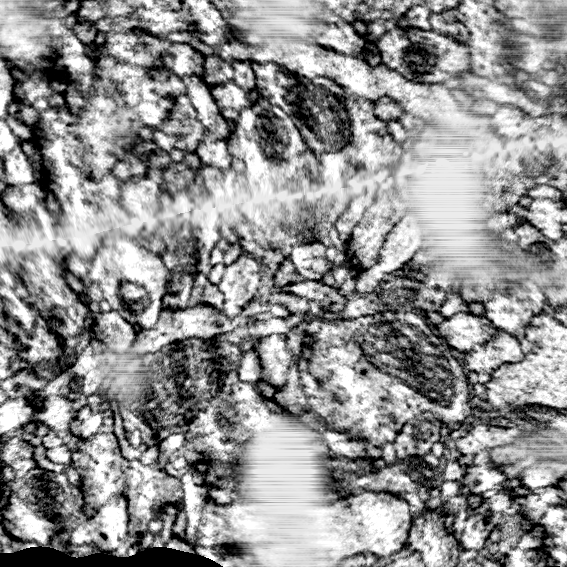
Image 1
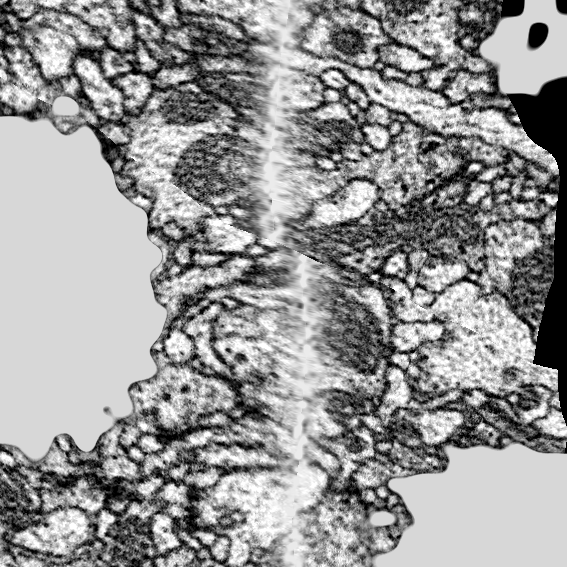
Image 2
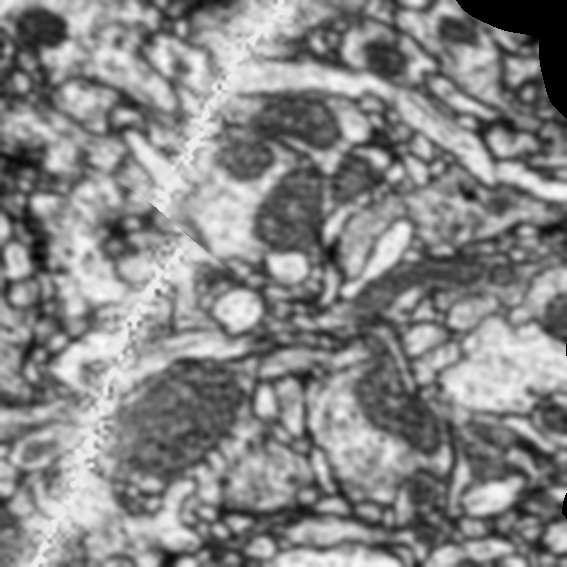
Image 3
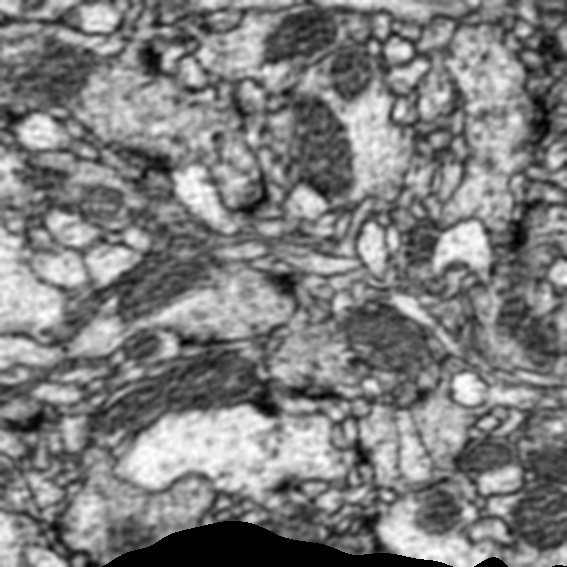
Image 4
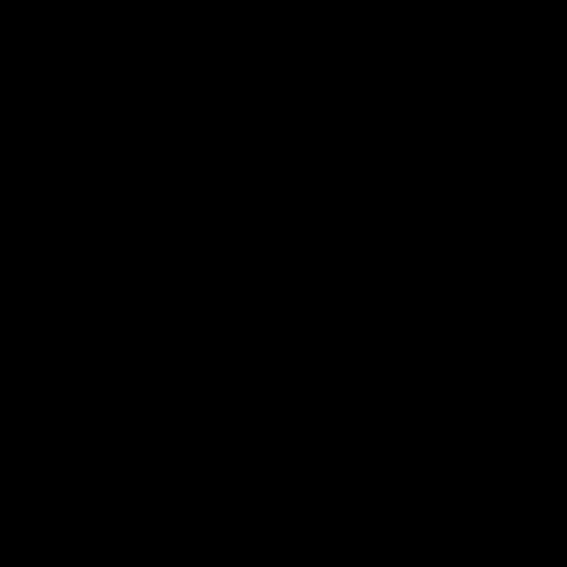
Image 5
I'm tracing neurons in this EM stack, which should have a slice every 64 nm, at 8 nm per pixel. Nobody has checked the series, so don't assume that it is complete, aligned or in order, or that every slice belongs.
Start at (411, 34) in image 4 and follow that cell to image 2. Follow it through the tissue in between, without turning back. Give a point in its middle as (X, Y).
(113, 64)

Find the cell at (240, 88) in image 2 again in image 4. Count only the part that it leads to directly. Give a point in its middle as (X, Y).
(275, 46)

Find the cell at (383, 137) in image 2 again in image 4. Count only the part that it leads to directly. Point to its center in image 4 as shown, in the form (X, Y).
(193, 78)

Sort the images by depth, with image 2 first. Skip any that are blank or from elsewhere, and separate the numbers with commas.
2, 3, 1, 4

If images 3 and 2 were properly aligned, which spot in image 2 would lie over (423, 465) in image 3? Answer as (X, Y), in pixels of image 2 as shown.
(357, 382)

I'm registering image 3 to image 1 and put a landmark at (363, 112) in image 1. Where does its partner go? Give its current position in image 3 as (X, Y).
(344, 109)

